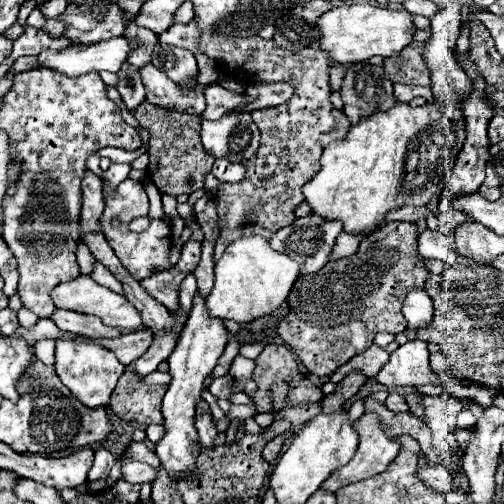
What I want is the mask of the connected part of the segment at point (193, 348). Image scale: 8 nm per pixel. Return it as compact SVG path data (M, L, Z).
M196 292L190 318L184 324L184 328L180 332L180 340L168 358L168 364L170 364L168 372L172 376L172 382L168 384L168 392L164 396L164 402L162 402L162 416L164 416L164 430L166 432L156 442L156 450L154 450L172 478L184 476L188 470L194 470L194 460L198 456L198 446L200 446L198 436L196 436L196 428L194 428L196 400L200 400L204 380L218 364L218 358L222 356L226 342L228 342L228 330L224 328L220 318L212 318L208 314L206 298L200 292Z

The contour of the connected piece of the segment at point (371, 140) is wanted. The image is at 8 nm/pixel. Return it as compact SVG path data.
M396 100L394 108L352 124L342 140L324 148L322 168L302 188L312 212L326 220L340 220L344 232L368 232L392 208L426 206L440 182L452 172L466 140L464 116L442 118L440 110L440 102L410 106Z

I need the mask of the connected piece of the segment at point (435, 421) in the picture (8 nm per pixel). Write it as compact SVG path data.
M452 394L442 396L426 396L422 400L426 420L424 424L432 432L432 442L440 450L440 454L454 454L458 450L456 442L456 418L464 410L464 404L460 398Z

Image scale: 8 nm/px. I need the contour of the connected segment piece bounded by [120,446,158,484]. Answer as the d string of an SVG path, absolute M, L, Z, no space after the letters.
M129 446L125 450L124 454L120 457L122 461L122 476L124 480L128 482L134 482L134 484L152 484L158 476L158 470L152 468L150 464L144 464L144 462L136 462L136 460L129 460L126 455L129 451Z

